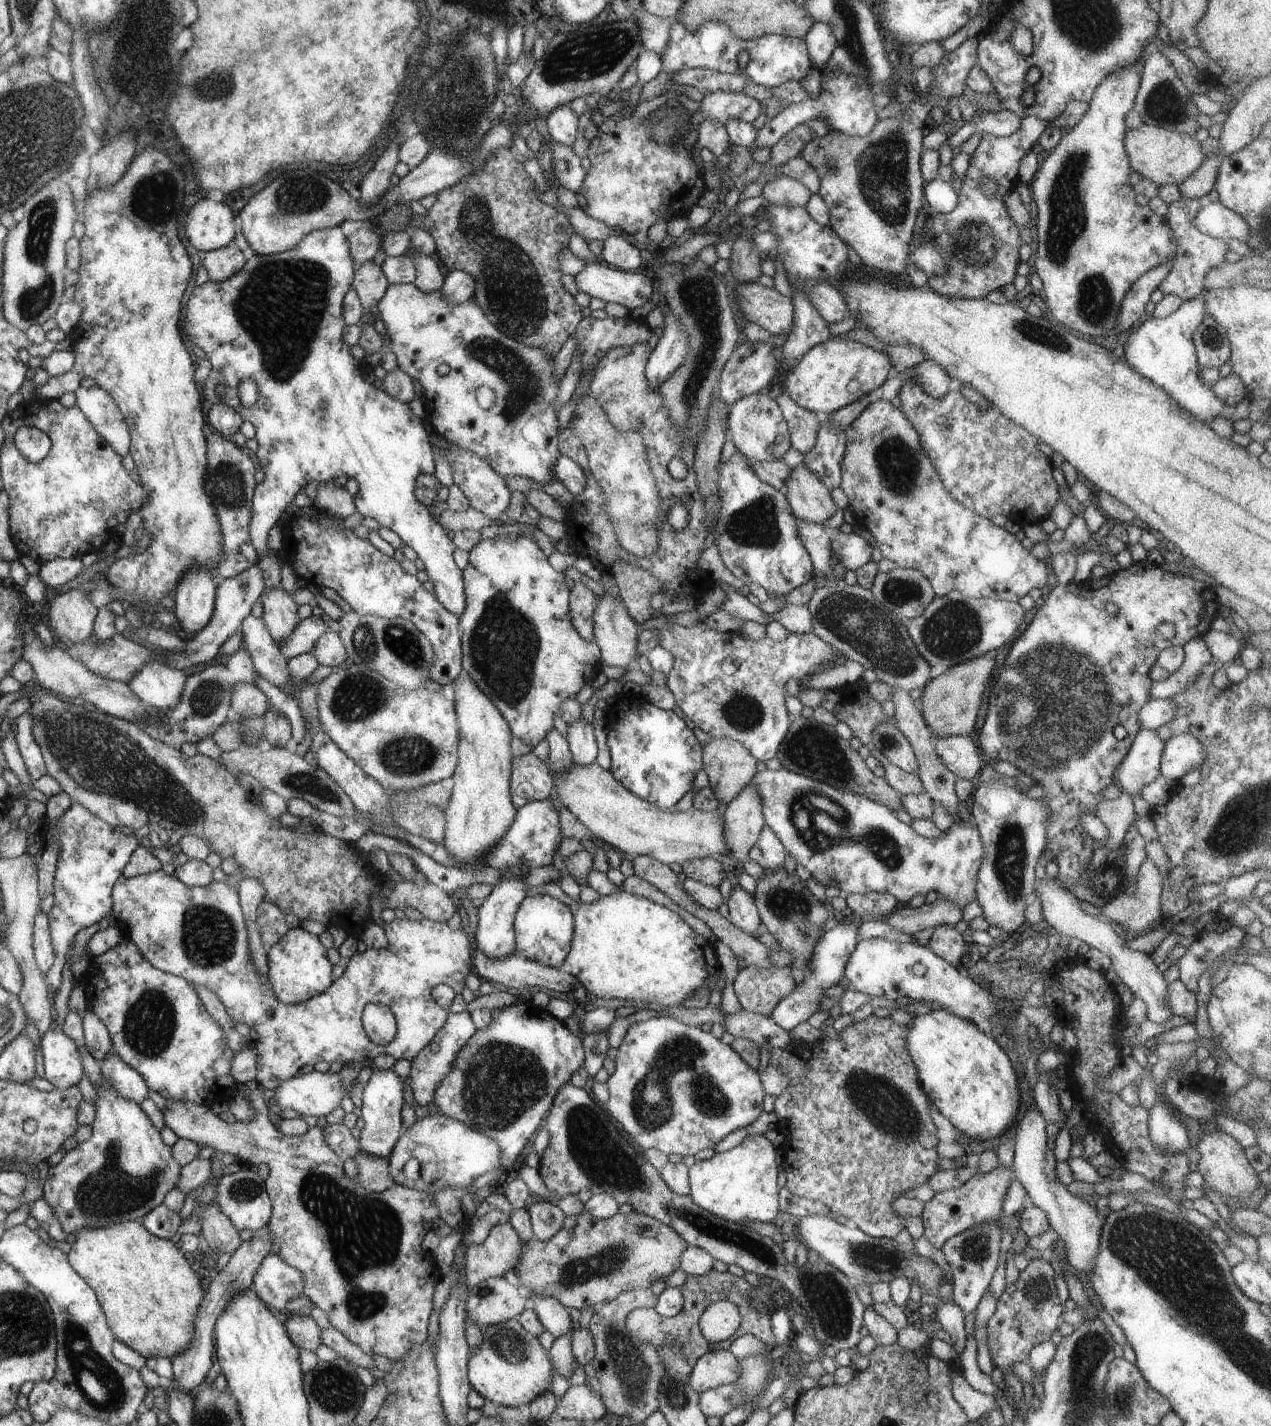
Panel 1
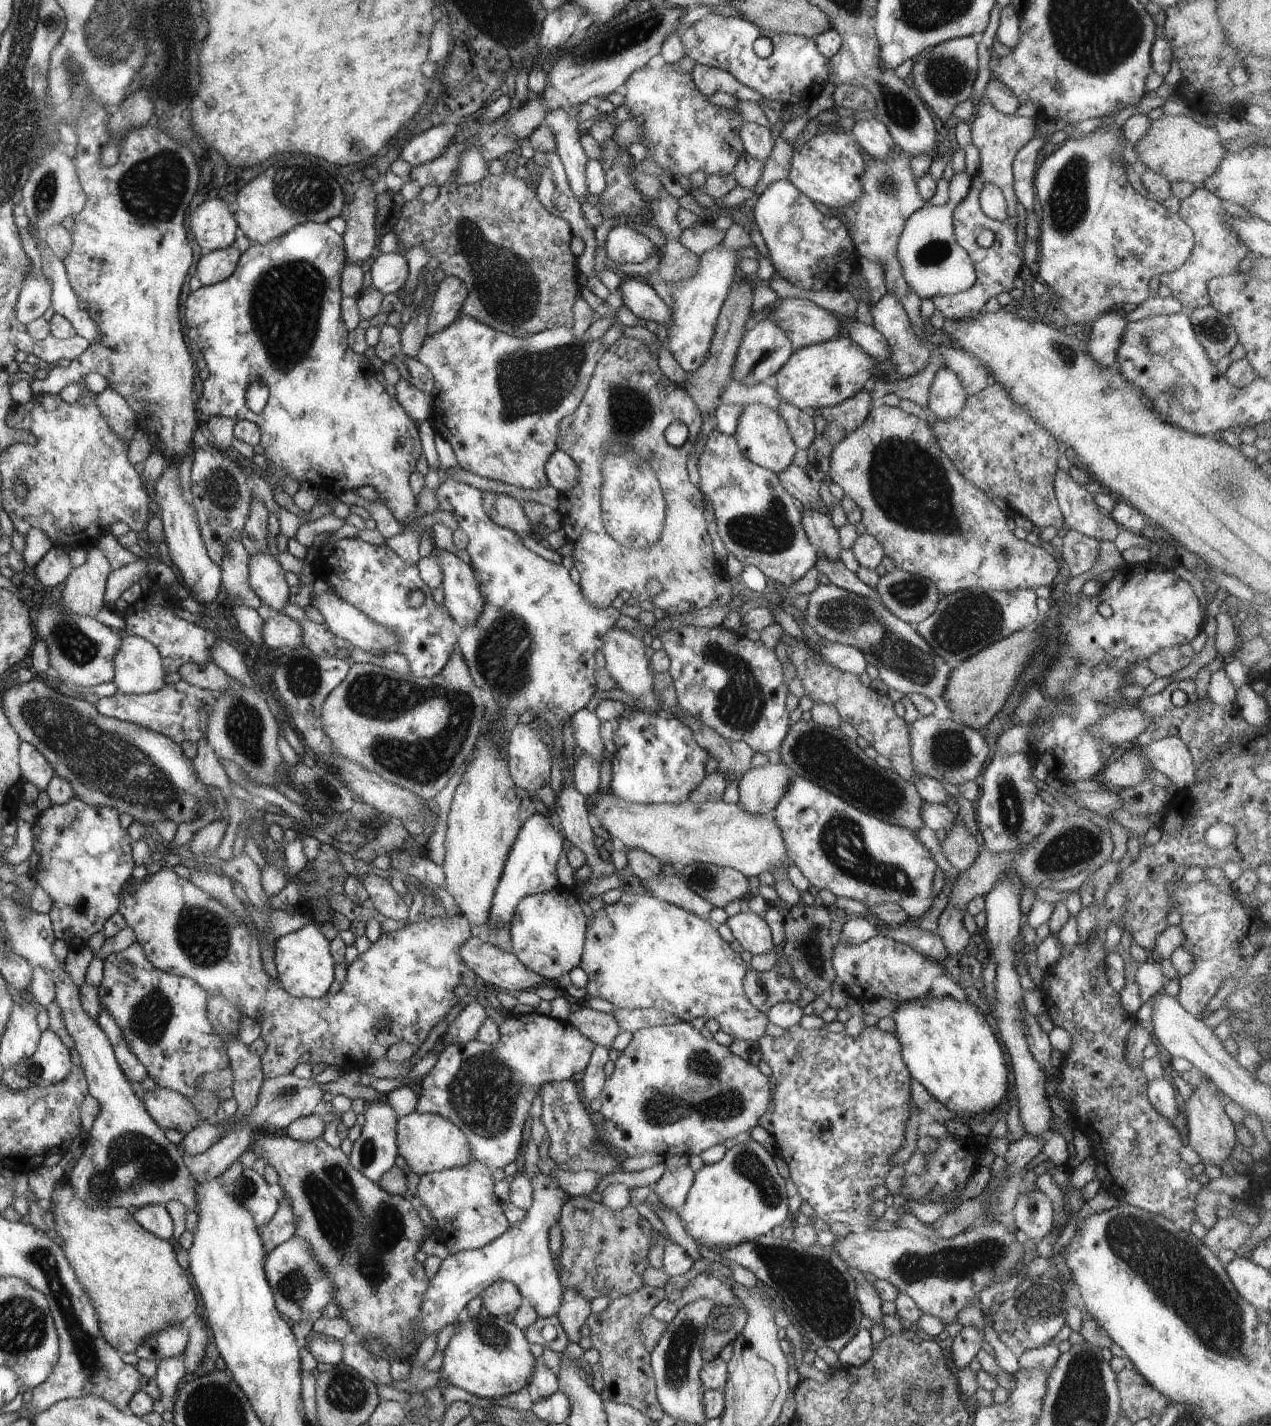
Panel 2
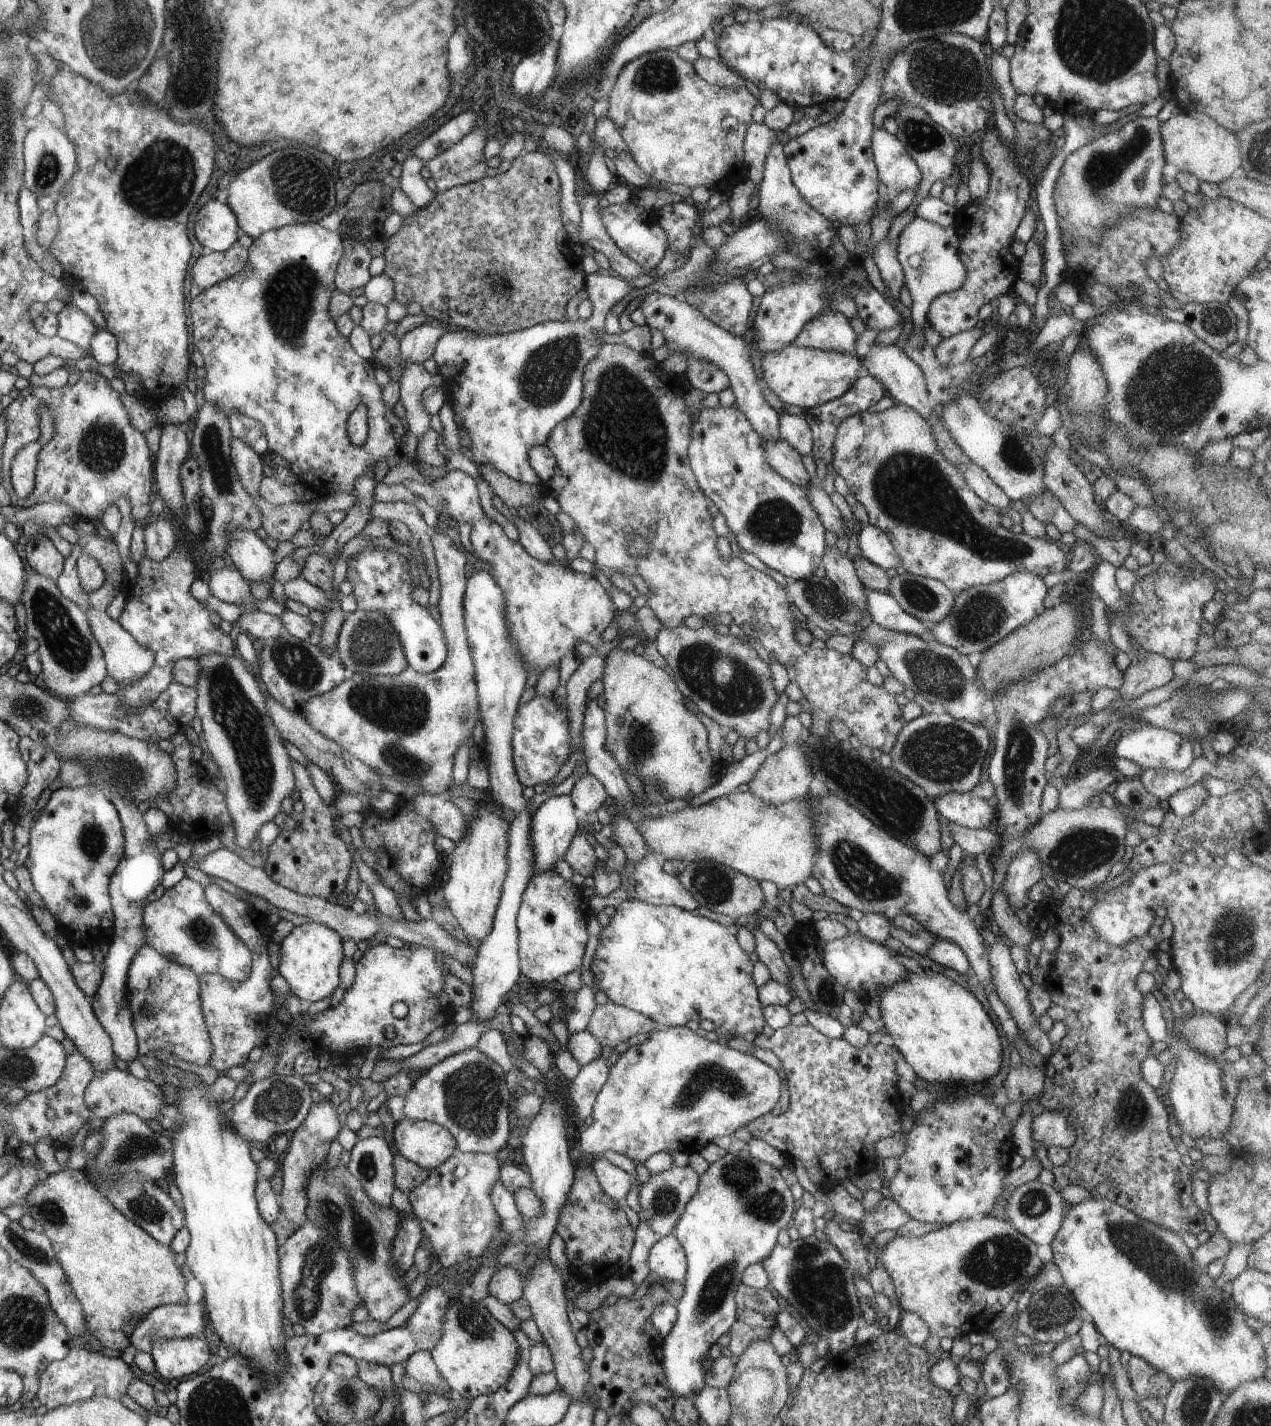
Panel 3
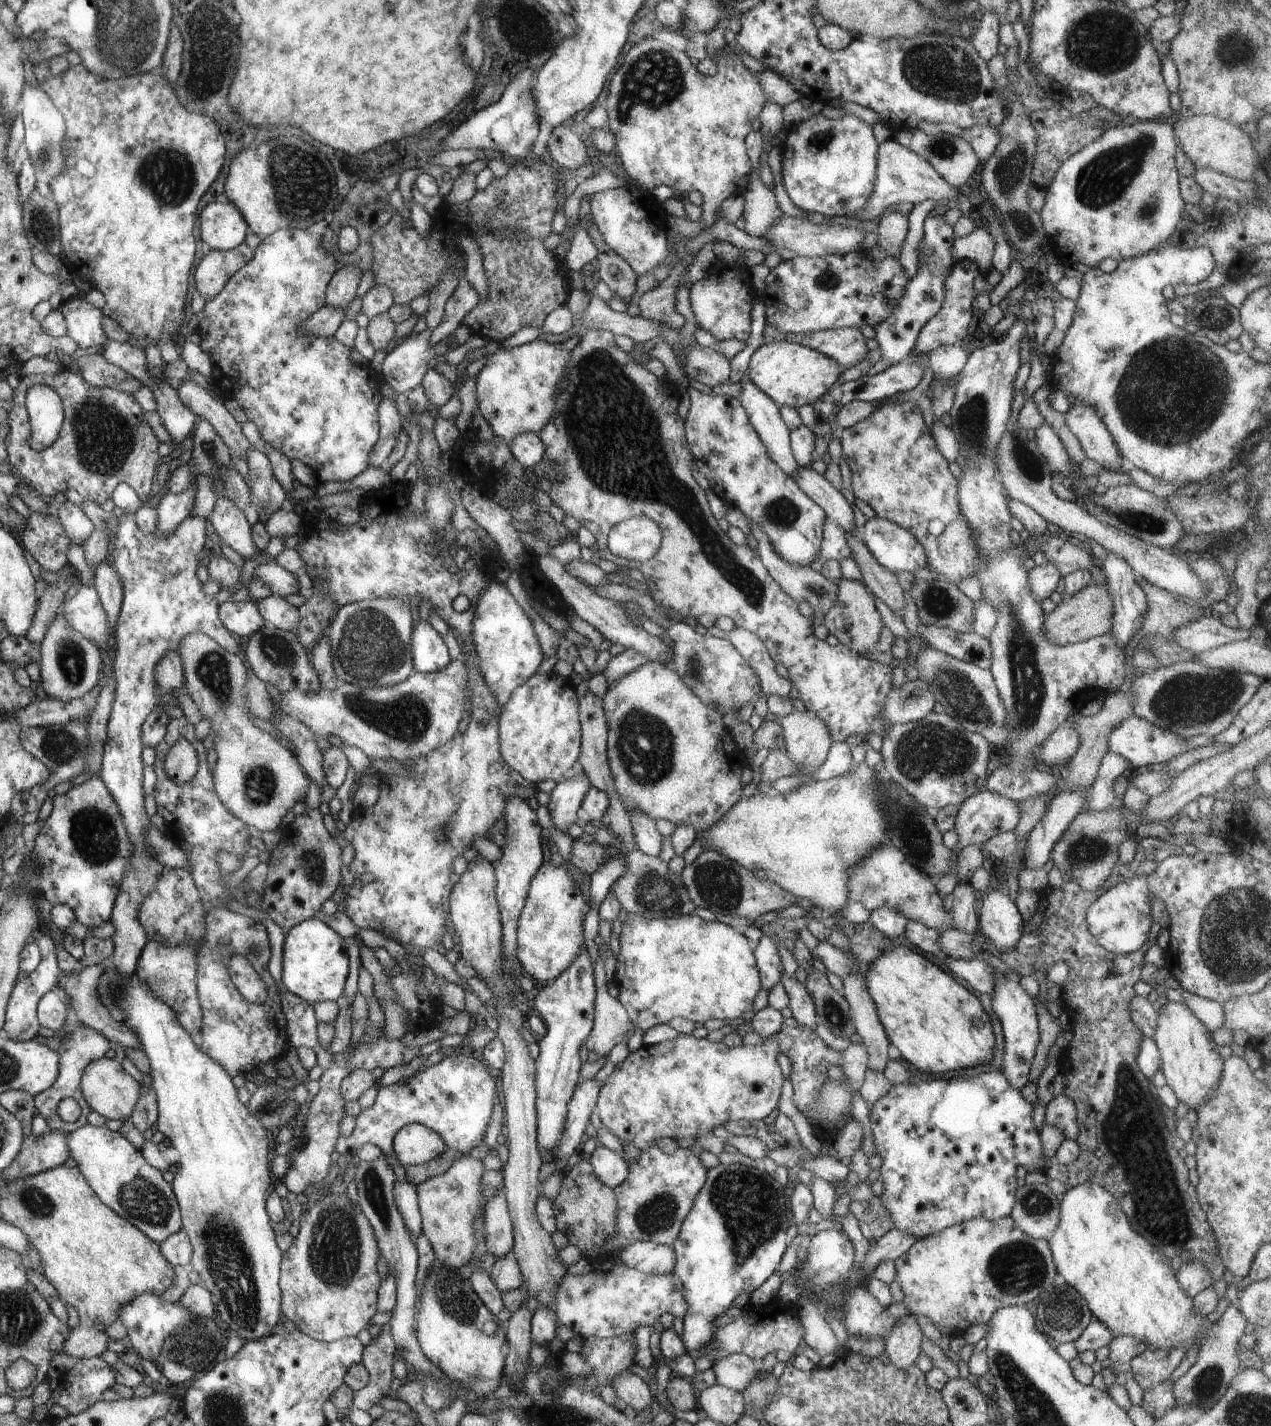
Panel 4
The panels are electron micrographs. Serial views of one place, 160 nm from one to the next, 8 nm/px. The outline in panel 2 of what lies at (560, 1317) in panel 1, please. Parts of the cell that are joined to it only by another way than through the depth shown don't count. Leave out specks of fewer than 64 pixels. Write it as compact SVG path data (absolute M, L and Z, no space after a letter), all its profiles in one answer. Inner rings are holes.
M538 1172L532 1181L534 1203L526 1210L521 1222L511 1224L510 1228L490 1244L476 1250L462 1250L446 1258L438 1272L430 1279L422 1300L422 1312L414 1320L416 1338L422 1342L430 1334L438 1334L465 1315L465 1308L476 1296L482 1295L487 1287L500 1280L512 1282L518 1288L525 1302L528 1302L539 1318L550 1318L558 1313L562 1304L562 1286L558 1270L554 1266L550 1251L550 1228L559 1224L562 1208L569 1195L551 1175Z

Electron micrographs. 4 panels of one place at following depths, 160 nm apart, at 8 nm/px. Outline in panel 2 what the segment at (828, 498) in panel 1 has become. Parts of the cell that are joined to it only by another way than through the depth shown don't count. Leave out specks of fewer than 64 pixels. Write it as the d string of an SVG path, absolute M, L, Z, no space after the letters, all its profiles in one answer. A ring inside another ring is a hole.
M804 507L802 525L806 530L810 543L815 547L817 556L824 556L828 560L840 560L843 545L839 540L837 528L835 528L831 514L816 512L814 508Z

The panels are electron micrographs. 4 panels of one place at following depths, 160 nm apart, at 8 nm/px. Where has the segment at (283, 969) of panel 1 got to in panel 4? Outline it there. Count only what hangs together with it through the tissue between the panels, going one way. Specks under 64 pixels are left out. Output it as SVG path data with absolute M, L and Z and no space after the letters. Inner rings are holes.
M307 919L294 926L285 938L283 950L282 984L286 991L314 1006L323 1001L336 1001L344 994L348 976L346 944L330 926L317 919Z

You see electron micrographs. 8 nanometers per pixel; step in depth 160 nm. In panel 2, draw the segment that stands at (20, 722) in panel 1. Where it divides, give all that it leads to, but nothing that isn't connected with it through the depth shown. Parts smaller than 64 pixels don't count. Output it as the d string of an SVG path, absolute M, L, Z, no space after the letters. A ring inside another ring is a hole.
M28 742L21 745L21 772L26 782L34 784L39 791L44 791L55 776L52 764Z

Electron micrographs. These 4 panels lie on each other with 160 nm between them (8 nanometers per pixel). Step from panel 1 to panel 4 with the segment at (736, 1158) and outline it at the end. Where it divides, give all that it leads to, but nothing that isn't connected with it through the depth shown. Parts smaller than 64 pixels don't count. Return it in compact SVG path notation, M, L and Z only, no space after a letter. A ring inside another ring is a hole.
M720 1163L708 1169L706 1184L696 1196L694 1206L684 1218L679 1236L672 1246L676 1252L673 1272L686 1288L684 1298L688 1312L684 1316L684 1332L681 1337L686 1354L706 1347L714 1330L738 1296L744 1292L752 1294L778 1270L783 1254L792 1241L787 1236L787 1229L793 1224L789 1192L787 1187L781 1186L760 1167L751 1168L738 1163L725 1166Z

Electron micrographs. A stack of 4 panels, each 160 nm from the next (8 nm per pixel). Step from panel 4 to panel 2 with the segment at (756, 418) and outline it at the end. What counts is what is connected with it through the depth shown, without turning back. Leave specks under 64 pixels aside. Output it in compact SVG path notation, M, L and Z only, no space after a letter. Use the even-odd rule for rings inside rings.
M628 277L621 282L618 290L622 294L624 306L644 321L654 321L666 330L672 324L672 312L664 305L664 300L640 277Z

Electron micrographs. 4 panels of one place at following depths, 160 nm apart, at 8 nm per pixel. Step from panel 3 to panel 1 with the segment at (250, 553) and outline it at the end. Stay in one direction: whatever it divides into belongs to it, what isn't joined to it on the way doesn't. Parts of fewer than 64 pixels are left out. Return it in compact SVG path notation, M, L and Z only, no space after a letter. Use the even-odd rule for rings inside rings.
M280 584L278 588L272 588L272 590L264 588L264 593L258 602L262 602L264 606L262 620L266 624L270 636L280 645L280 642L296 628L296 624L300 621L296 599Z

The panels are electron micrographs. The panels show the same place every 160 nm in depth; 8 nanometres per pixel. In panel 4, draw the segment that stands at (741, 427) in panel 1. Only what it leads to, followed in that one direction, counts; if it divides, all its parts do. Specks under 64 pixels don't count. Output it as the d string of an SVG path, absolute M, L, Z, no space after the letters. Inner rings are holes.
M800 467L796 470L793 480L802 492L808 494L810 499L826 512L828 518L838 522L844 532L860 537L850 503L848 504L844 495L826 480L825 475L818 474L812 468Z

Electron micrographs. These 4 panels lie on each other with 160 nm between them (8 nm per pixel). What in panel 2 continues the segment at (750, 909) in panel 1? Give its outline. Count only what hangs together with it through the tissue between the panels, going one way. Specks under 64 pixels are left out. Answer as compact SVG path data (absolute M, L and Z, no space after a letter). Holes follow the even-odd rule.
M752 910L730 915L725 924L730 928L734 938L742 945L744 951L752 955L766 954L776 948L765 918L758 916Z

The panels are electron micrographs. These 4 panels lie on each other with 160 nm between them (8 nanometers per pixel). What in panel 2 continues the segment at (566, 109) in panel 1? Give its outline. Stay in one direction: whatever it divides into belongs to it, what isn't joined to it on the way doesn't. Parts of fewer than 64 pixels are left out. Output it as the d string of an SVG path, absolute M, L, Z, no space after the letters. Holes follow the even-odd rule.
M558 109L547 115L544 122L551 128L556 139L556 152L562 159L568 177L569 185L583 204L590 194L586 188L585 166L589 161L580 139L578 131L578 117L570 116L564 109Z

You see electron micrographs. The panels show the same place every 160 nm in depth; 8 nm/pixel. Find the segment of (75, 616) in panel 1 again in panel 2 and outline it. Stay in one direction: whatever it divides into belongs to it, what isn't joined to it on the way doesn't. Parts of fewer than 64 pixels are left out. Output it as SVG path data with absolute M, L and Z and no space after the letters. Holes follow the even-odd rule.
M96 547L87 550L86 562L74 568L64 583L61 592L64 608L78 616L95 618L103 606L107 579L112 570L102 550Z

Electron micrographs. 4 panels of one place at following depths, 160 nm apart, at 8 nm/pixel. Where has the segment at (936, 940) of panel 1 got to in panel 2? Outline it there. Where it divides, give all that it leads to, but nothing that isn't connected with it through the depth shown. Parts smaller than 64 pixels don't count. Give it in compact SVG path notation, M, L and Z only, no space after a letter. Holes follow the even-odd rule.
M948 904L938 918L935 934L942 938L950 956L961 954L970 944L971 935L964 926L963 917L964 912L956 904Z

